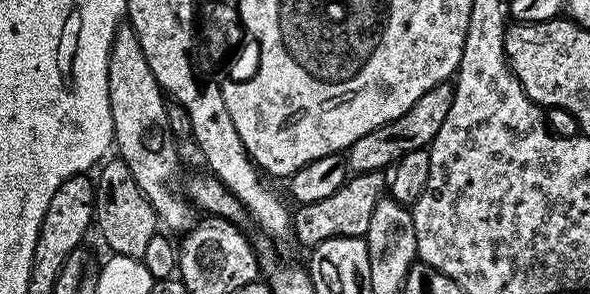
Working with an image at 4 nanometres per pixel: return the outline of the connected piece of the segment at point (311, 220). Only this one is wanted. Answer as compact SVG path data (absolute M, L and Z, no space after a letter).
M373 170L370 174L347 177L346 182L324 200L299 205L292 214L293 241L298 241L300 245L306 246L305 248L313 248L324 240L333 238L365 239L368 224L372 220L372 211L379 199L384 196L387 186L387 175L381 170Z

